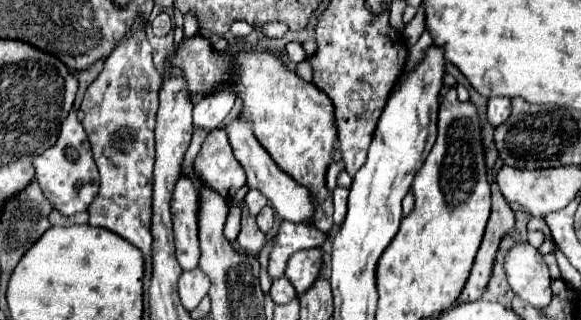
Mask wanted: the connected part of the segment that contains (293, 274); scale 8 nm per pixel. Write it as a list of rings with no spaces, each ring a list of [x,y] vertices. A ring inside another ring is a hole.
[[[321,247],[303,249],[303,251],[297,251],[297,253],[291,255],[291,259],[287,263],[285,277],[291,279],[297,293],[301,295],[315,283],[315,279],[319,279],[321,267],[323,267],[323,251],[321,251]]]

